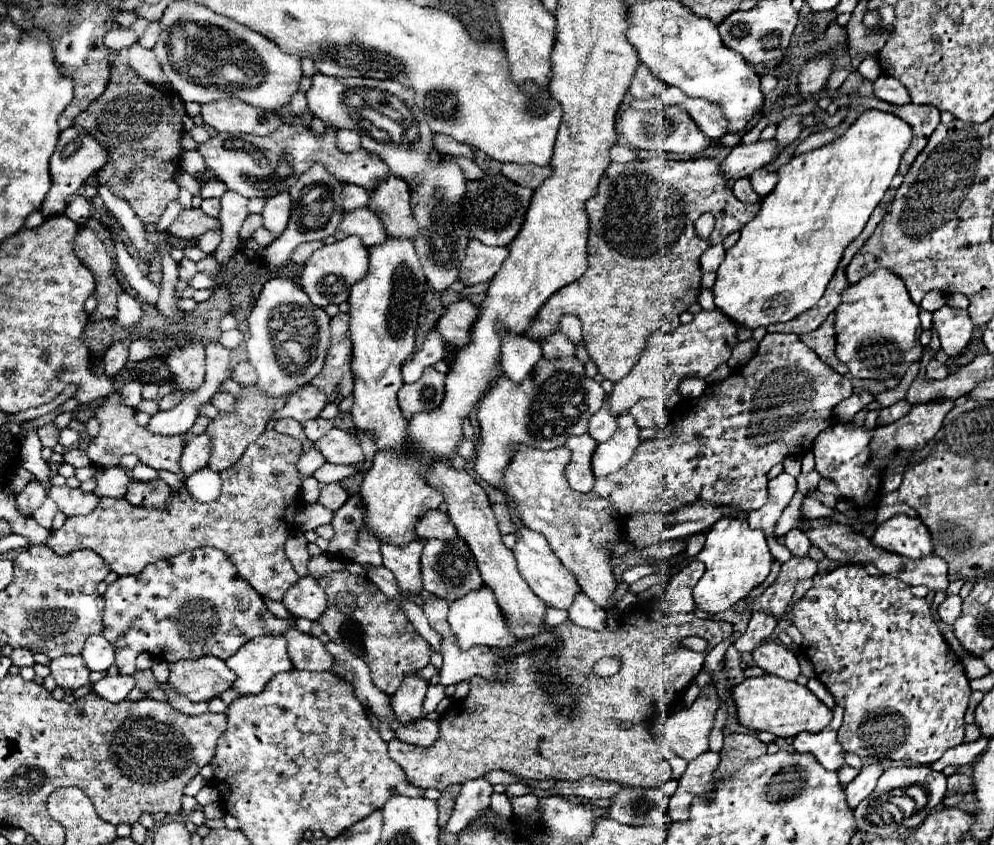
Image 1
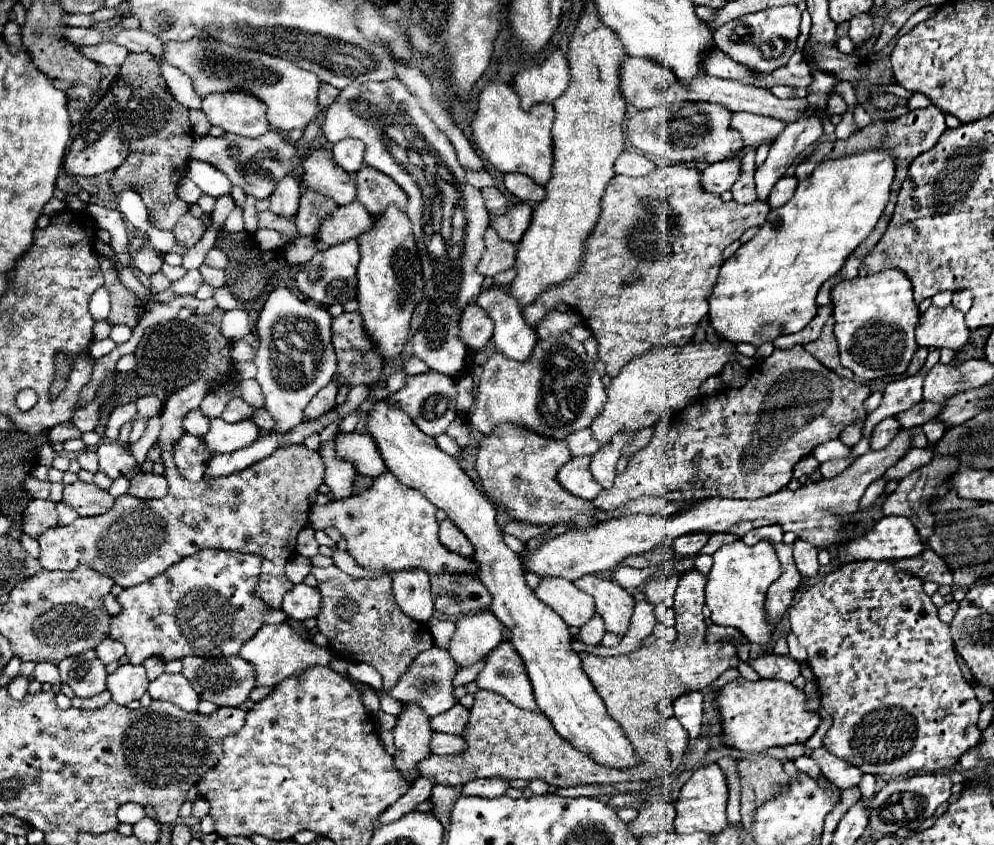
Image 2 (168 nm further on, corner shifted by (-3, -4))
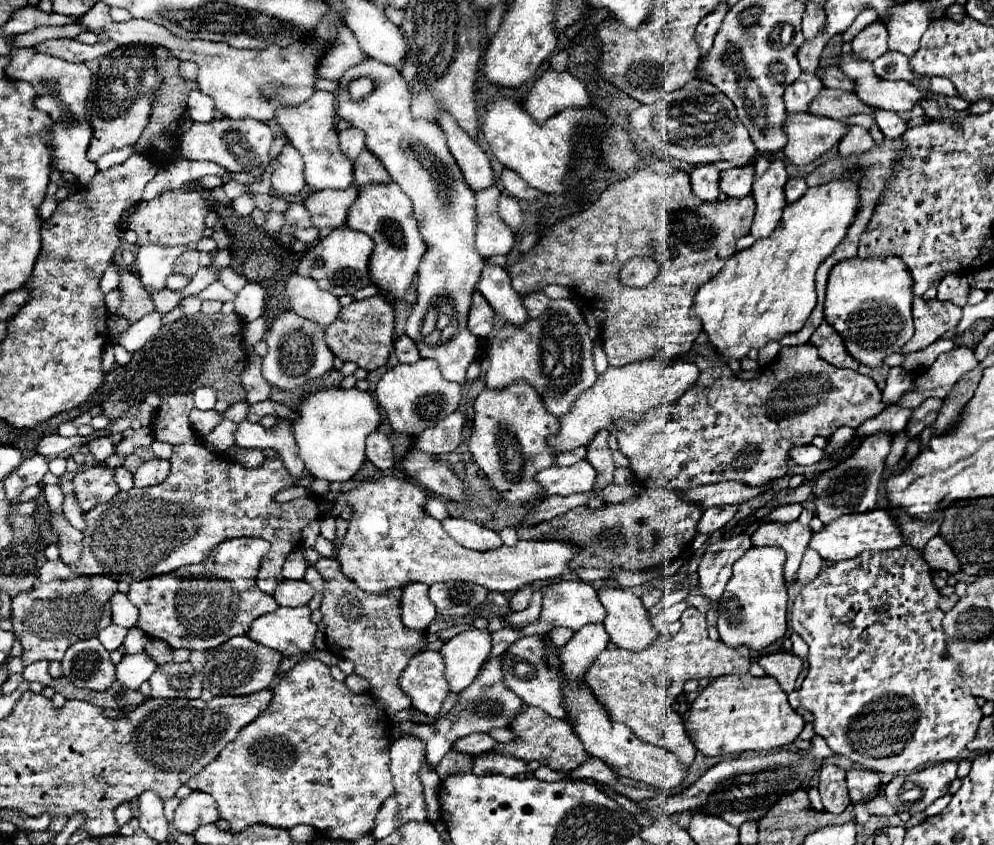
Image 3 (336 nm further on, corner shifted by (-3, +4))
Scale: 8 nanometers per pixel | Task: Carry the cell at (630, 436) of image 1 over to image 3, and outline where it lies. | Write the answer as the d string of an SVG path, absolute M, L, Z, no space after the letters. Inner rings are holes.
M600 431L592 443L588 445L588 455L586 461L596 469L596 489L604 489L606 485L612 483L612 473L614 473L614 461L612 461L612 451L608 447L608 431Z

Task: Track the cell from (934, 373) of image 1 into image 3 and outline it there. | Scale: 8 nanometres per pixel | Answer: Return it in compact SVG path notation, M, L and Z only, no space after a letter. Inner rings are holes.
M956 347L948 353L938 355L938 359L916 377L914 389L906 393L898 405L916 409L928 397L944 399L954 389L956 381L976 365L978 359L968 347Z

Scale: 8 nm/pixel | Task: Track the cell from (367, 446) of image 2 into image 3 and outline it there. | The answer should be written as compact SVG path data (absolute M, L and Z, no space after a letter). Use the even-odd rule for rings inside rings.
M374 431L366 439L366 459L374 463L378 469L392 469L394 467L394 455L392 455L392 443L388 437L380 431Z

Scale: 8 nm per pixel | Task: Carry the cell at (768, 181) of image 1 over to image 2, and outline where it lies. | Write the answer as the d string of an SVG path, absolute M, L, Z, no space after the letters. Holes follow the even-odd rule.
M782 177L782 179L774 185L774 189L772 189L770 199L768 199L768 205L770 205L772 209L776 209L776 207L788 203L788 199L792 199L792 195L794 195L794 191L796 191L796 183L798 183L796 177Z

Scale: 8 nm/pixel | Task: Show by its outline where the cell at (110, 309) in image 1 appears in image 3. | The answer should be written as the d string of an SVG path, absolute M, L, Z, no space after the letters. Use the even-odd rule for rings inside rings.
M114 263L114 267L118 269L118 273L122 277L120 285L118 285L118 289L122 293L122 303L120 303L116 313L120 317L124 317L128 323L136 323L144 315L154 311L154 303L152 303L148 291L144 289L144 285L140 283L140 279L134 273L130 273L128 269L124 269L118 263Z

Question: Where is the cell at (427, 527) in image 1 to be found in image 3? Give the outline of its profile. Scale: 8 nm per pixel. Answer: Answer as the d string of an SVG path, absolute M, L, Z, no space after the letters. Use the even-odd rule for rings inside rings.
M446 517L442 521L444 531L462 547L468 549L478 549L478 551L488 551L496 549L502 545L502 539L498 533L486 529L478 521L468 521L468 519L456 519L456 517Z

